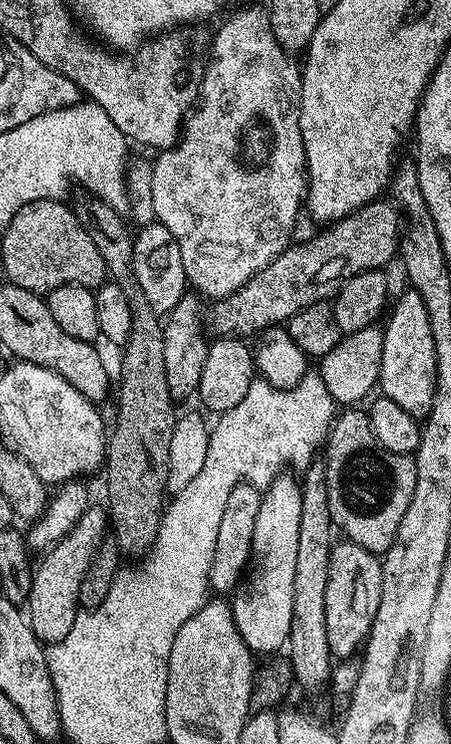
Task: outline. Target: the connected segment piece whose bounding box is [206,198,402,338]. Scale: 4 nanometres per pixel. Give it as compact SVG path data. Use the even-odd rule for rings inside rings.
M388 198L371 200L366 206L354 210L349 216L344 216L331 226L320 230L313 240L304 240L301 244L296 242L285 248L284 252L275 256L262 271L251 276L238 290L234 290L234 294L215 301L211 305L212 309L209 312L207 309L206 312L207 331L216 332L212 334L220 338L249 338L248 336L254 335L255 332L263 334L269 328L283 325L294 314L298 314L298 310L331 301L350 278L366 270L383 269L388 266L384 264L390 263L392 259L395 261L401 235L402 213L399 207Z

